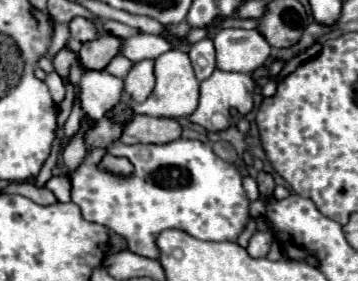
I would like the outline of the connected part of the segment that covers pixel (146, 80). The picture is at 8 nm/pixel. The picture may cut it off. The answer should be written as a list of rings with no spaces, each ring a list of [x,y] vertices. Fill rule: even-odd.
[[[141,60],[137,62],[131,72],[125,78],[125,90],[131,94],[133,100],[143,102],[155,86],[155,76],[153,76],[153,60]]]

